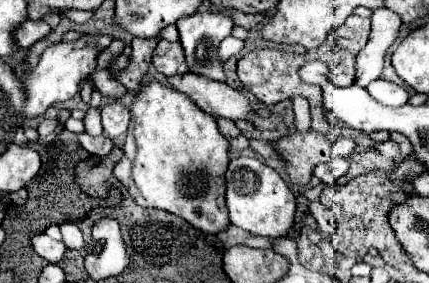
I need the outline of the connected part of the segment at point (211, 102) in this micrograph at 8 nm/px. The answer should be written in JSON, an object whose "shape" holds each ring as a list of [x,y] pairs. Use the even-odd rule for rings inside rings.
{"shape":[[[182,74],[178,78],[168,78],[172,88],[184,92],[196,102],[206,114],[214,118],[228,120],[252,120],[252,106],[248,98],[222,82],[210,82],[208,78],[198,78],[196,74]]]}

